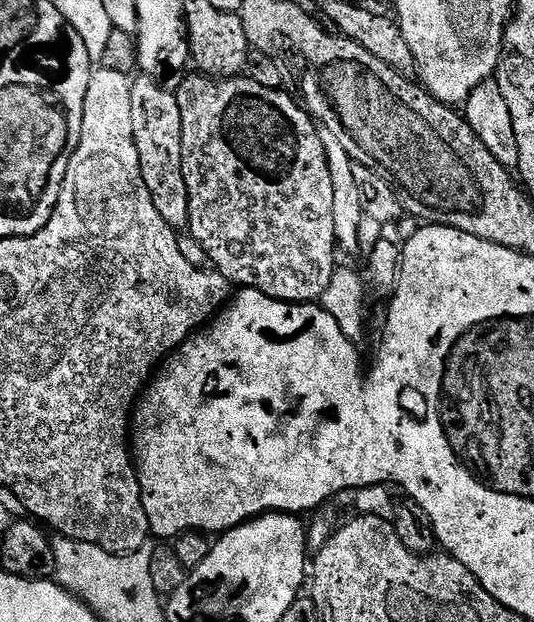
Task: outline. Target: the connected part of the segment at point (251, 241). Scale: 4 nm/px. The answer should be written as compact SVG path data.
M201 73L193 74L176 87L182 126L184 185L188 185L188 234L204 247L213 270L219 271L239 288L251 287L264 293L269 299L281 299L284 303L312 303L321 300L324 289L328 289L328 281L332 281L336 270L336 240L332 221L332 175L328 173L328 161L315 120L299 106L296 99L294 104L293 97L285 95L285 90L264 89L264 85L256 85L256 81L245 77L216 79Z

